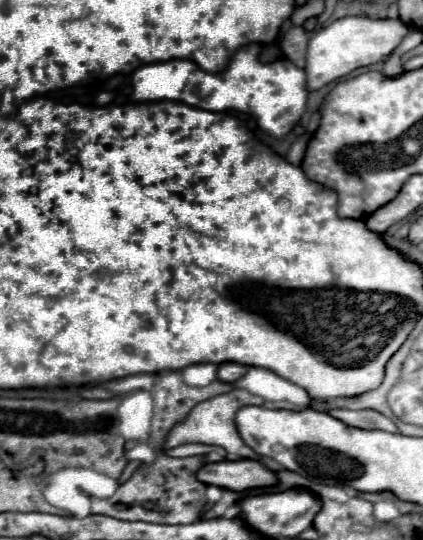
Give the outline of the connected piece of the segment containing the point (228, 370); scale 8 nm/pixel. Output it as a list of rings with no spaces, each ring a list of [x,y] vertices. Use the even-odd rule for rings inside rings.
[[[227,362],[227,364],[221,364],[221,366],[219,366],[217,378],[223,380],[223,382],[235,382],[235,380],[239,380],[241,376],[245,376],[245,372],[247,372],[247,366]]]

